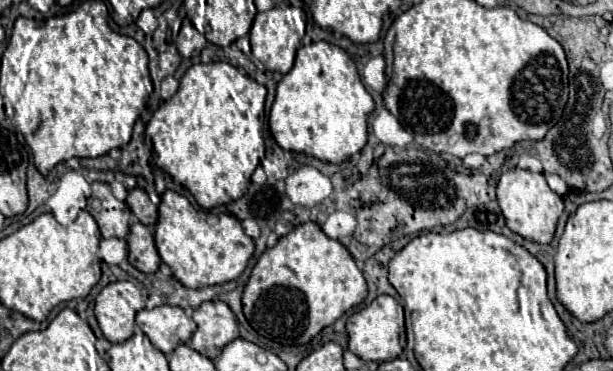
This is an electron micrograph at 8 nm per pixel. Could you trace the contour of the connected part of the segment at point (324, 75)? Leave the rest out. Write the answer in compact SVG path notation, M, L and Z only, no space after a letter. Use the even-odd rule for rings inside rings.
M327 41L303 45L293 69L277 85L275 103L269 113L269 129L281 149L313 155L321 161L343 163L367 143L367 117L373 99L361 83L353 59Z

